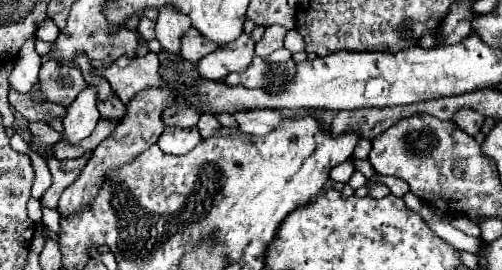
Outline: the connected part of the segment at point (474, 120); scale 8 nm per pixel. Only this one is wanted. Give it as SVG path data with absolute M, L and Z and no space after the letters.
M462 108L462 110L458 110L458 112L452 116L452 120L454 120L454 124L456 124L458 128L462 128L466 134L474 136L474 134L480 130L480 126L482 126L484 116L480 116L480 112L474 112L474 110L470 110L470 108Z

